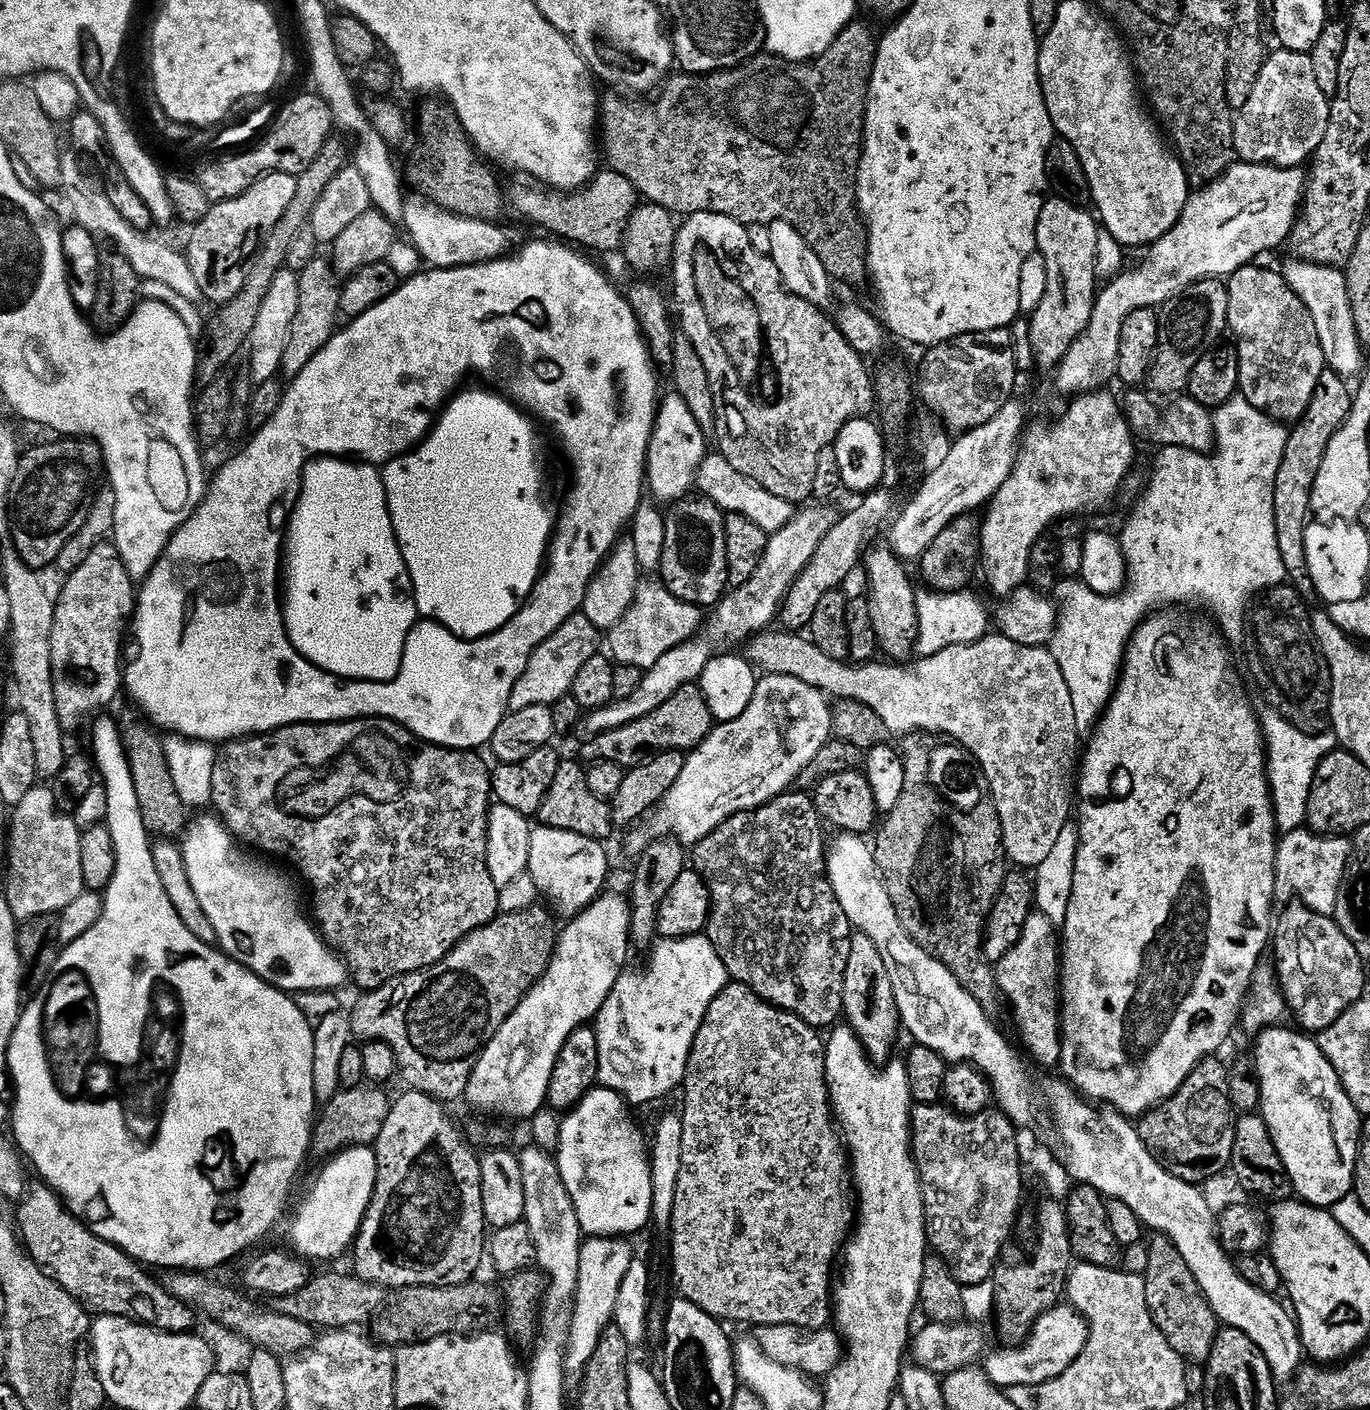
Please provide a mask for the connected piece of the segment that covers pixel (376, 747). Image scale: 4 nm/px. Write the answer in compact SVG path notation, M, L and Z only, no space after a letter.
M344 724L344 728L296 728L290 726L289 729L279 728L263 735L250 735L235 742L228 742L223 745L223 748L228 756L224 756L224 754L217 755L216 765L213 768L211 807L215 809L220 819L224 821L228 830L241 845L249 844L250 847L257 848L258 851L265 852L268 856L281 856L282 859L289 860L302 875L308 878L314 888L312 908L316 911L314 920L318 925L318 931L324 937L328 947L339 953L344 963L348 965L354 984L356 980L357 986L364 988L360 990L365 993L375 992L378 988L391 985L399 980L401 976L409 976L411 972L421 972L424 968L439 964L465 936L497 919L498 913L501 911L499 908L502 892L501 889L496 887L488 873L488 813L490 811L490 797L492 796L492 781L489 769L484 769L484 764L479 760L479 755L474 754L470 758L465 758L456 756L456 752L436 752L436 748L420 748L420 744L412 744L412 740L408 740L408 736L404 736L403 731L396 732L396 728L392 728L392 724Z

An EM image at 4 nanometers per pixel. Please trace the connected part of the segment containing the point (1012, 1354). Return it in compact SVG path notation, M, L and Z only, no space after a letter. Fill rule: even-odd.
M1071 1303L1056 1305L1060 1312L1052 1308L1041 1313L1027 1333L1028 1341L1021 1348L1008 1348L1005 1352L996 1352L983 1365L984 1372L994 1387L1007 1390L1023 1384L1044 1384L1048 1376L1051 1380L1061 1376L1072 1363L1080 1357L1080 1351L1088 1341L1088 1322Z

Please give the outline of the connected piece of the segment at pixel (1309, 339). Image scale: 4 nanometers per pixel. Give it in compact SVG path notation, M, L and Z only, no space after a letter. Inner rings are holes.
M1247 266L1240 268L1235 273L1227 277L1226 291L1228 294L1228 326L1227 331L1232 332L1232 336L1236 339L1236 356L1240 359L1240 372L1238 371L1238 392L1242 397L1248 399L1246 401L1249 409L1255 410L1257 413L1273 418L1276 422L1299 422L1303 420L1308 412L1308 407L1312 405L1312 399L1316 397L1316 392L1320 389L1320 379L1326 370L1326 357L1324 354L1324 346L1320 343L1320 334L1311 313L1304 307L1303 302L1292 292L1285 284L1285 277L1278 274L1275 276L1272 272L1267 272L1264 268L1256 268L1257 266Z

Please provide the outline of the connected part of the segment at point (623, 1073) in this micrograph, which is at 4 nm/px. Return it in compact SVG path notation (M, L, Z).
M648 960L644 970L644 976L640 972L620 974L595 1017L594 1056L600 1059L599 1083L620 1093L629 1105L648 1104L675 1088L677 1091L706 1010L730 984L725 965L720 972L664 972Z

